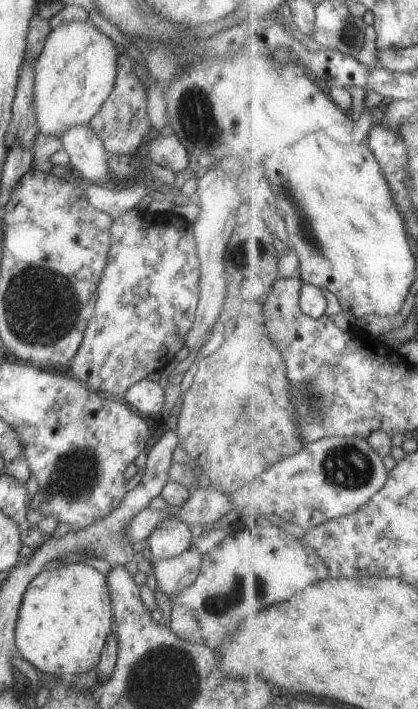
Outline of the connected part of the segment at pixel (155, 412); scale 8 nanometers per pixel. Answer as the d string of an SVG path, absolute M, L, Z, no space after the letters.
M147 378L139 380L127 388L120 399L144 418L160 417L164 403L163 383L151 382Z

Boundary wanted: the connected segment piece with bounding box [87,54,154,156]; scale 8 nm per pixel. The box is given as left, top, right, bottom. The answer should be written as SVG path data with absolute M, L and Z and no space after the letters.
M119 54L115 58L115 66L117 69L113 89L87 126L97 134L108 154L134 156L137 148L154 133L147 119L146 89L141 84L141 80L135 76L133 60L127 54Z

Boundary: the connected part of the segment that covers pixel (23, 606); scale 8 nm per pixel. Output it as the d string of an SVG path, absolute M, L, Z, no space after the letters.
M75 562L61 568L44 570L29 580L19 606L14 627L17 655L35 668L44 679L90 673L99 661L107 636L113 632L113 624L113 610L106 579L95 567L84 562Z

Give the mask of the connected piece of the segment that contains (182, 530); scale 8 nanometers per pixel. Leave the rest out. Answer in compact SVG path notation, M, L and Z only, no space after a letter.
M171 516L161 520L149 534L147 548L152 560L167 560L190 548L191 538L187 524Z

